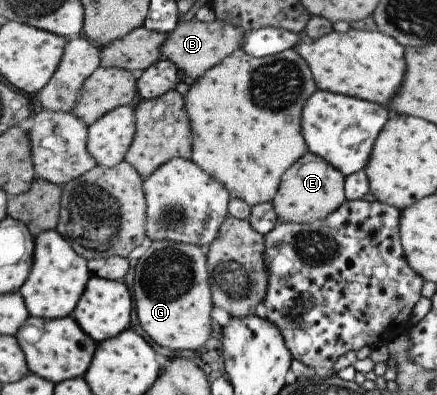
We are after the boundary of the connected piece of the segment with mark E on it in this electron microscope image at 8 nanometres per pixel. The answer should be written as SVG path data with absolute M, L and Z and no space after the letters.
M306 152L292 166L283 172L272 206L279 221L288 223L308 223L322 220L336 211L346 200L343 192L345 177L322 158Z

